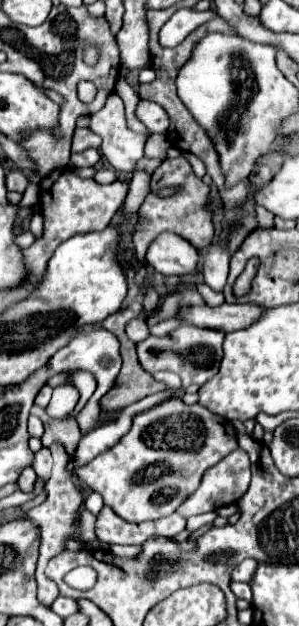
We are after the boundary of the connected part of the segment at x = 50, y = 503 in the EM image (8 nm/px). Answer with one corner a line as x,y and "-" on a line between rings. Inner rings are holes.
52,445
50,447
53,457
53,468
51,477
45,483
44,490
48,491
48,497
42,505
32,507
26,513
26,519
30,519
38,529
40,529
40,557
38,557
38,569
36,569
36,581
38,581
38,599
44,605
52,605
52,601
59,595
57,585
45,576
45,570
50,561
50,557
58,555
64,549
64,539
76,535
76,523
78,523
78,513
84,501
80,487
74,483
72,473
66,470
66,451
62,449
62,445

